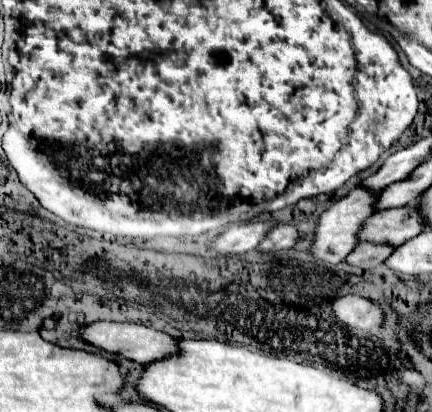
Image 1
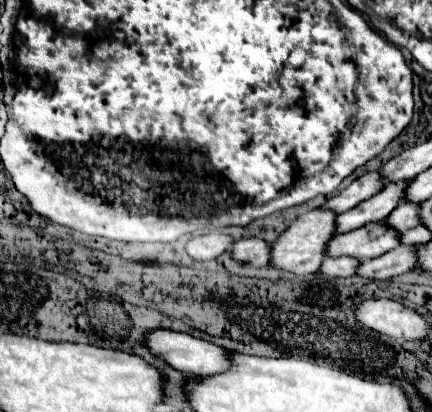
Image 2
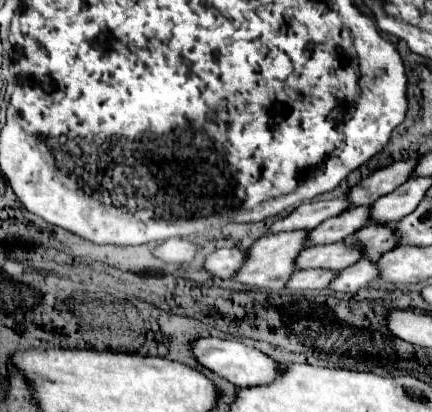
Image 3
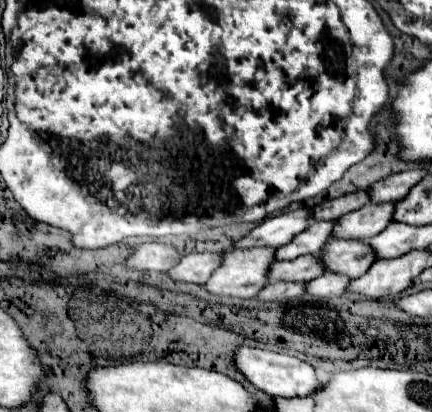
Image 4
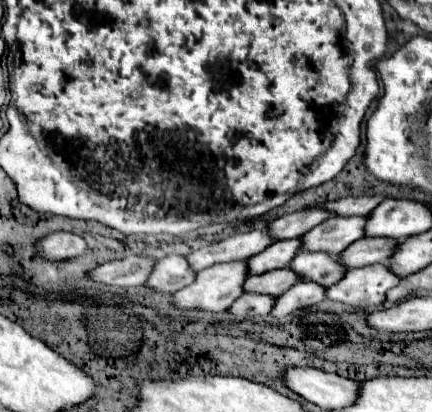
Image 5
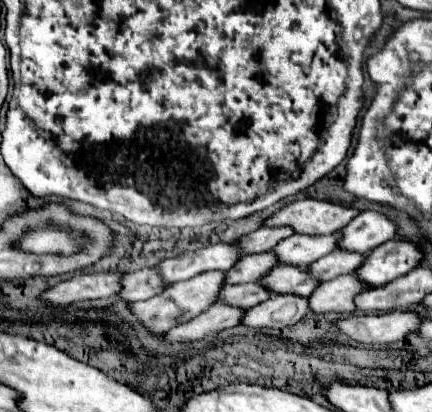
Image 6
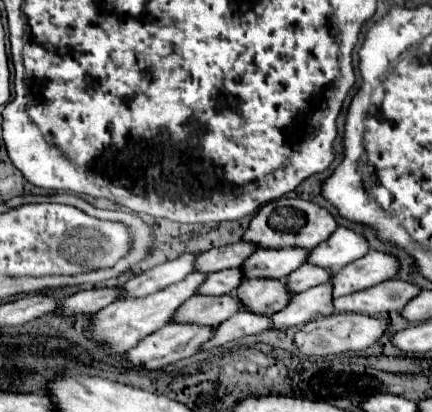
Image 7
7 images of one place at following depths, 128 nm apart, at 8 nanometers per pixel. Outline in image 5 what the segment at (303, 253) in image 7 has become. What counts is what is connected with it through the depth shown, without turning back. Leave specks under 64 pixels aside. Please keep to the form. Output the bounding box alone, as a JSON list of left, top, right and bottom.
[302,216,368,254]

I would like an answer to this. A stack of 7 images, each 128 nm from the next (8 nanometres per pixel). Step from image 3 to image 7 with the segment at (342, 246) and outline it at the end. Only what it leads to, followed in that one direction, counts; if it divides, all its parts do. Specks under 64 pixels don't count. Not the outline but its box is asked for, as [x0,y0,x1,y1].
[174,294,242,326]

